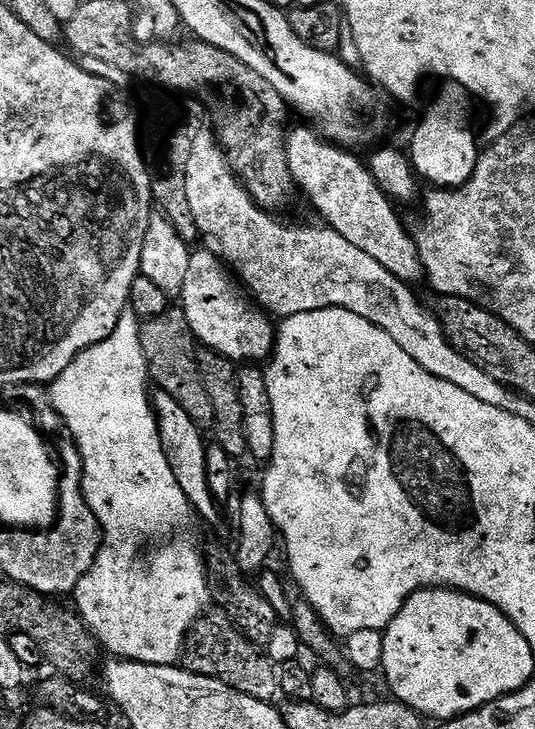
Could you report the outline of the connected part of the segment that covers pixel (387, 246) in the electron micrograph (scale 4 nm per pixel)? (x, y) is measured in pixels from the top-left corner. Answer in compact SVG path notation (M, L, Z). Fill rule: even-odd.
M311 127L296 128L290 134L285 135L285 150L287 152L287 164L290 166L293 183L308 196L313 206L323 220L334 231L346 238L352 246L369 254L376 262L394 274L399 280L407 284L423 279L423 268L420 255L413 235L401 226L397 216L394 214L393 203L383 193L376 183L369 169L354 156L355 153L334 145L322 139Z

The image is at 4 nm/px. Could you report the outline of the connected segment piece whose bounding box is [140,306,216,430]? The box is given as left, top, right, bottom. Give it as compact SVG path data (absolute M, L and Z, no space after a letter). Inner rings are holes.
M172 306L161 316L143 321L140 341L148 363L151 383L157 389L170 394L201 430L211 429L216 423L216 415L212 413L214 406L210 402L210 396L206 394L206 388L200 377L200 367L196 361L198 341L192 335L183 311L179 307Z

